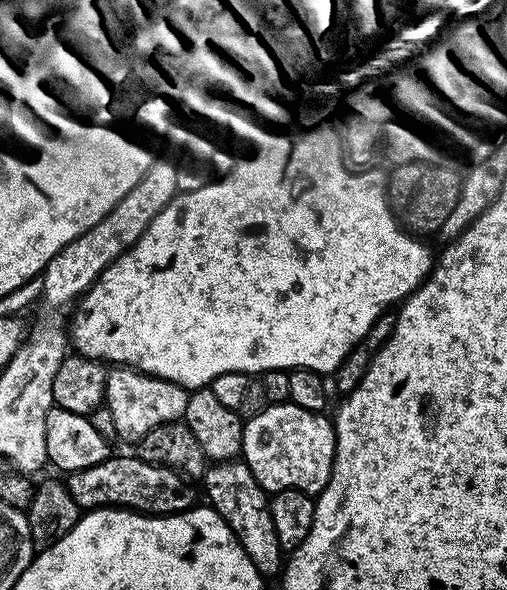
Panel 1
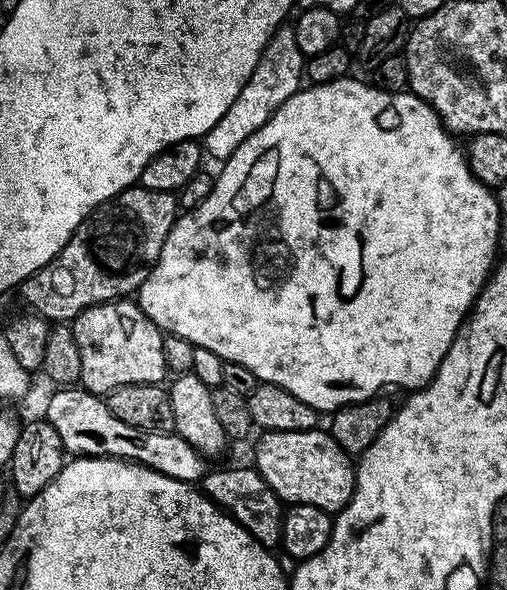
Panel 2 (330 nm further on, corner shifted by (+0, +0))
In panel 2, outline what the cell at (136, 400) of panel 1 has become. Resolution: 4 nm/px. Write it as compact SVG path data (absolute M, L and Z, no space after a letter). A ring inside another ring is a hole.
M135 299L111 300L85 308L71 321L70 327L82 360L79 383L87 392L104 398L122 386L165 383L164 376L169 375L164 353L165 333L146 318Z

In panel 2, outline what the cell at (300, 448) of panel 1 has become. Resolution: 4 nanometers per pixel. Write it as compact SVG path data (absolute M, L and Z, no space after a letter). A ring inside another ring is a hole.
M319 427L305 432L264 432L256 444L254 467L288 504L309 504L333 514L350 502L356 485L353 457L348 456L327 432Z

